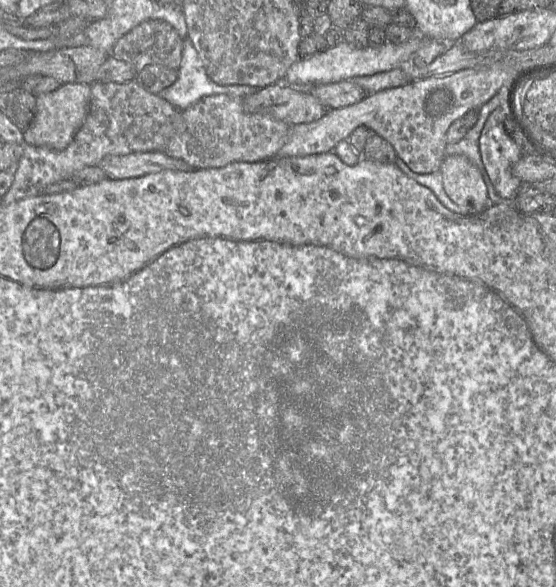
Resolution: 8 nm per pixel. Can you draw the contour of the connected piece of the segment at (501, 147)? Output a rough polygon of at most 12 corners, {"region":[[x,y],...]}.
{"region":[[505,103],[487,118],[478,141],[496,193],[513,201],[523,156],[504,130]]}

